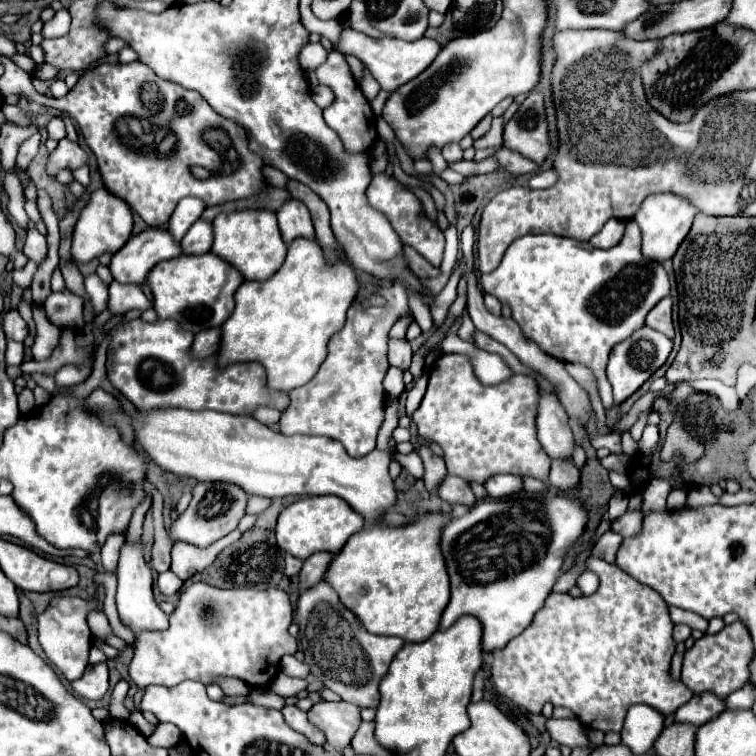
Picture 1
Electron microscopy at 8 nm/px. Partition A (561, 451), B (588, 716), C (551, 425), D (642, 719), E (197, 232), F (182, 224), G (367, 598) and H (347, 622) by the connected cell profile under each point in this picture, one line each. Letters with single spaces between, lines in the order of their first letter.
A C
B
D
E
F
G
H

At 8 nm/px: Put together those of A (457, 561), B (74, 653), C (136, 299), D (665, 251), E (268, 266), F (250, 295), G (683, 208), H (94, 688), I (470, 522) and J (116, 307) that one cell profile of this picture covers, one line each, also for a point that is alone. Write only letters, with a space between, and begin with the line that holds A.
A I
B
C J
D G
E
F
H

